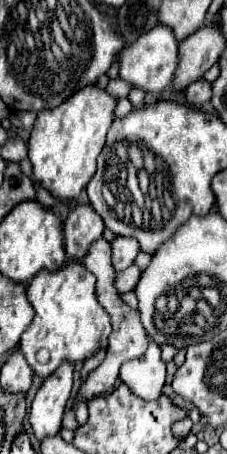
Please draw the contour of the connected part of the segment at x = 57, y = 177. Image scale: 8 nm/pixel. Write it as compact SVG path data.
M85 86L79 94L73 94L63 106L55 110L39 112L29 136L29 160L35 180L51 192L51 196L67 202L75 200L97 168L97 156L105 146L105 134L113 122L113 110L117 100L105 90Z

